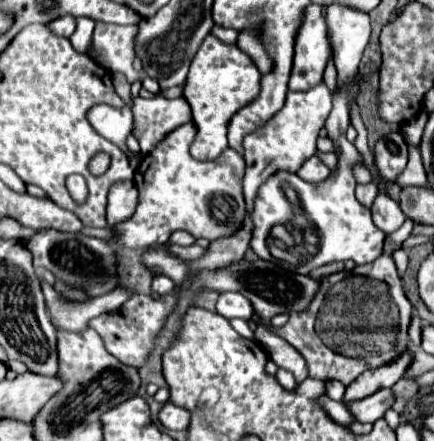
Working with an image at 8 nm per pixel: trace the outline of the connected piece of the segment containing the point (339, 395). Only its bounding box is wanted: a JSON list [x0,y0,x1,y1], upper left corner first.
[326,380,346,401]

